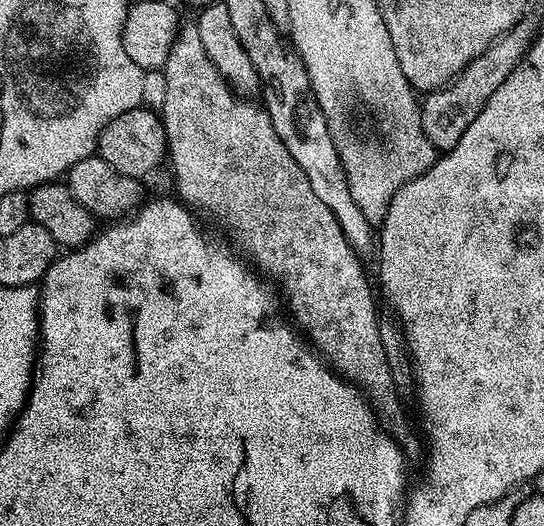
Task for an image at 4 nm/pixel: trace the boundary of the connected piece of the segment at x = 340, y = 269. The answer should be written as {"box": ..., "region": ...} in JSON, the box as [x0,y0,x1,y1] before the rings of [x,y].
{"box":[158,22,404,429],"region":[[[188,22],[185,28],[183,25],[177,31],[176,41],[170,46],[170,54],[164,63],[162,75],[164,75],[164,105],[158,108],[158,112],[163,119],[164,129],[166,130],[166,138],[168,139],[167,159],[170,164],[172,160],[172,172],[176,175],[176,188],[180,191],[178,193],[179,199],[193,209],[199,210],[201,208],[202,211],[217,216],[236,235],[237,242],[252,255],[253,261],[251,260],[251,263],[265,277],[273,276],[284,287],[285,297],[283,296],[283,299],[286,301],[287,311],[290,316],[290,311],[292,311],[293,317],[291,316],[291,319],[294,321],[295,327],[306,337],[307,343],[327,361],[337,376],[343,376],[349,384],[355,384],[363,392],[365,400],[371,404],[372,411],[376,413],[381,425],[387,426],[389,429],[402,427],[404,420],[400,417],[400,404],[396,401],[398,386],[394,382],[392,371],[386,362],[386,350],[382,350],[380,323],[378,315],[376,316],[376,304],[372,298],[374,290],[373,287],[371,290],[368,286],[368,276],[364,273],[363,266],[360,265],[361,257],[350,246],[346,234],[342,234],[342,226],[338,226],[338,220],[334,218],[334,214],[330,214],[330,210],[318,199],[318,194],[314,194],[314,189],[310,187],[306,174],[302,174],[298,162],[294,162],[294,158],[290,158],[290,150],[286,150],[286,146],[282,146],[282,138],[278,138],[268,113],[264,111],[259,103],[237,95],[232,85],[222,78],[222,74],[218,74],[214,62],[210,62],[210,54],[206,54],[206,46],[202,46],[202,38],[198,38],[195,23]]]}

